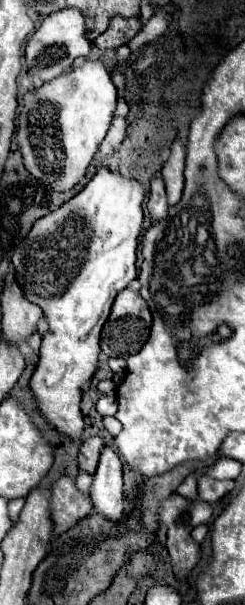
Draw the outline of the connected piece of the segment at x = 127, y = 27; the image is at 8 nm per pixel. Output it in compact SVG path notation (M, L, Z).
M116 17L112 23L110 23L110 27L100 35L100 37L96 37L96 47L98 49L102 49L102 51L106 51L106 49L116 49L116 47L120 47L122 43L128 43L136 33L140 31L140 19L136 17L132 17L132 19L120 19L120 17Z

